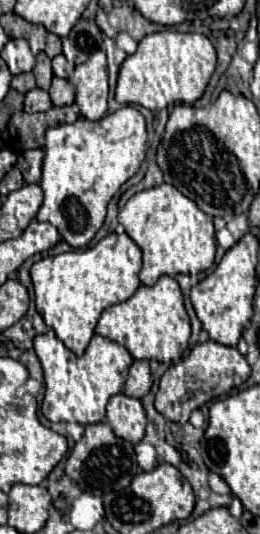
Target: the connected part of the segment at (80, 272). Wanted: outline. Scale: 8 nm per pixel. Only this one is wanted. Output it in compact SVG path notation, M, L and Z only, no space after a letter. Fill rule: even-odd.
M115 232L105 236L101 242L97 242L91 248L73 250L73 252L57 254L57 256L47 256L47 258L43 258L31 266L31 280L33 280L33 288L35 288L37 312L43 316L45 324L55 330L57 338L71 352L81 356L85 352L85 348L89 346L93 334L95 334L95 326L97 326L101 312L113 304L129 300L137 292L137 288L141 286L139 270L141 270L139 246L127 234L115 234Z

